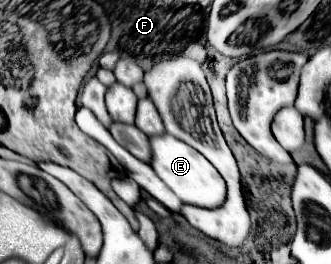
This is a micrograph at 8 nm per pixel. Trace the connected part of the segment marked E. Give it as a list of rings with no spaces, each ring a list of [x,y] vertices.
[[[160,134],[160,136],[150,136],[150,150],[152,150],[152,160],[150,166],[158,174],[158,178],[184,202],[192,206],[202,206],[202,208],[216,208],[222,204],[226,190],[224,190],[224,180],[218,176],[214,166],[192,146],[184,144],[182,140],[170,136],[170,134]]]

